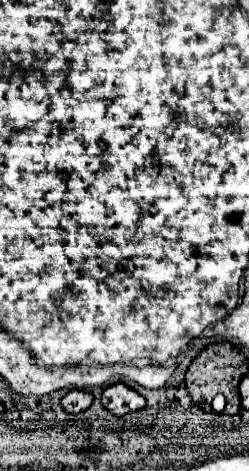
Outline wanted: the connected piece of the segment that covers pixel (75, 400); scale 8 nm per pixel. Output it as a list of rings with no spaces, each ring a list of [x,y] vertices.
[[[72,390],[62,398],[62,408],[68,414],[78,414],[92,404],[92,394],[84,390]]]

